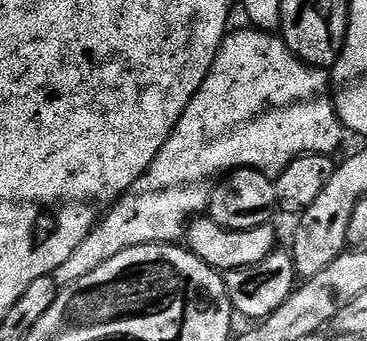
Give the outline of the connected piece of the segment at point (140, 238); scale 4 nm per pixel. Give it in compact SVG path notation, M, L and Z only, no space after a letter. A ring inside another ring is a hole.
M243 26L240 32L235 32L235 30L228 31L227 35L223 37L223 44L219 47L217 58L213 62L211 72L205 78L201 90L191 99L189 106L181 114L173 134L165 142L165 146L161 146L157 158L149 166L147 173L141 178L137 178L137 182L132 188L106 209L105 215L96 224L95 229L85 238L85 242L81 242L81 246L77 246L77 250L73 250L73 254L69 254L69 259L61 262L61 266L57 266L57 270L53 274L54 278L61 286L72 284L79 281L80 278L85 278L85 274L93 274L93 270L97 270L97 266L105 266L105 262L109 262L109 258L117 258L117 254L121 254L133 246L141 246L142 244L174 244L182 241L187 231L187 225L200 214L206 213L207 205L211 202L211 192L215 188L217 181L224 174L233 172L236 168L256 168L258 172L265 172L268 176L274 178L285 170L285 166L289 166L289 162L293 162L299 156L308 156L314 152L322 156L335 154L335 151L343 144L343 136L345 137L345 129L343 123L339 121L339 115L335 109L333 80L324 69L315 68L311 64L306 64L304 60L298 60L289 50L287 43L278 35L261 32L259 29L250 26Z

